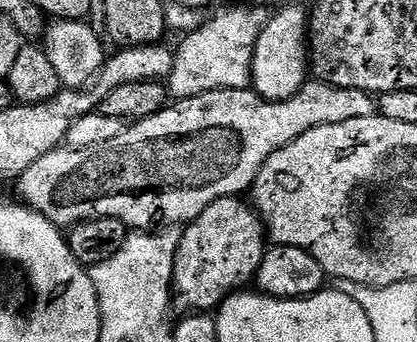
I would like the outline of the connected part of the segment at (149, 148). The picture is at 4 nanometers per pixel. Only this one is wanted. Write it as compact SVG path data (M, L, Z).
M318 81L304 83L303 88L299 90L299 94L291 99L262 99L254 89L207 91L203 95L198 95L192 99L181 99L172 102L155 115L150 115L124 126L121 137L113 137L113 141L105 141L105 145L93 145L93 149L73 149L64 146L58 151L50 151L48 155L41 157L41 161L33 161L33 165L29 165L29 169L25 169L25 173L18 179L18 198L34 211L40 211L52 225L60 229L70 229L76 223L84 223L87 219L116 219L129 229L134 229L139 233L158 228L160 225L186 225L193 222L201 213L205 213L205 209L209 209L209 205L213 205L213 201L230 195L239 197L250 192L251 187L255 184L257 173L261 173L261 165L265 165L265 161L269 161L269 157L278 147L289 145L297 137L301 137L301 133L319 127L322 123L340 123L341 121L353 121L353 117L369 117L376 114L376 111L376 100L368 92L331 87L328 83Z

